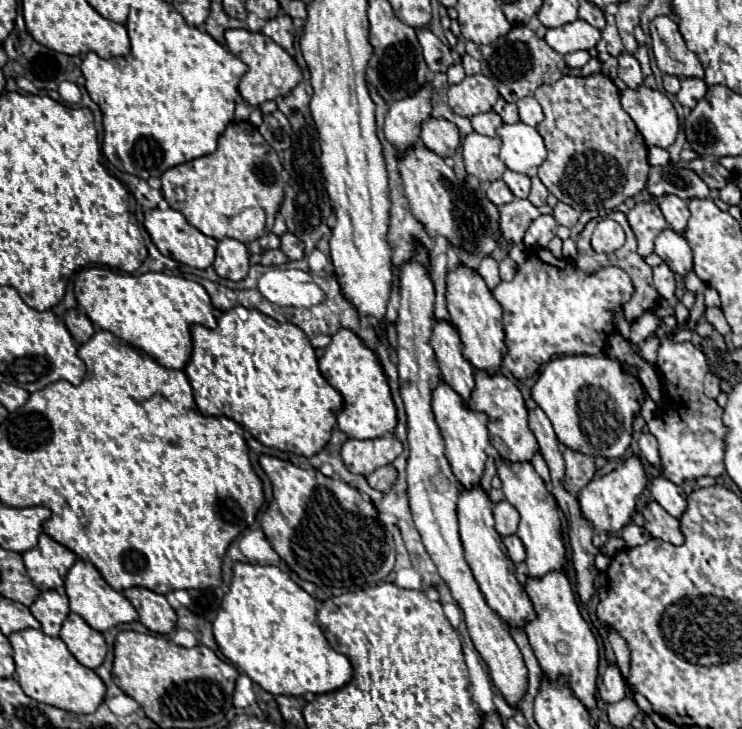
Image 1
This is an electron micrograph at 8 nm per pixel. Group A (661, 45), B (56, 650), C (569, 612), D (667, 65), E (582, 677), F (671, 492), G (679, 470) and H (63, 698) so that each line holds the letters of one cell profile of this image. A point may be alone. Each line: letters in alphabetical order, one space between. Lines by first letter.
A D
B H
C E
F
G

